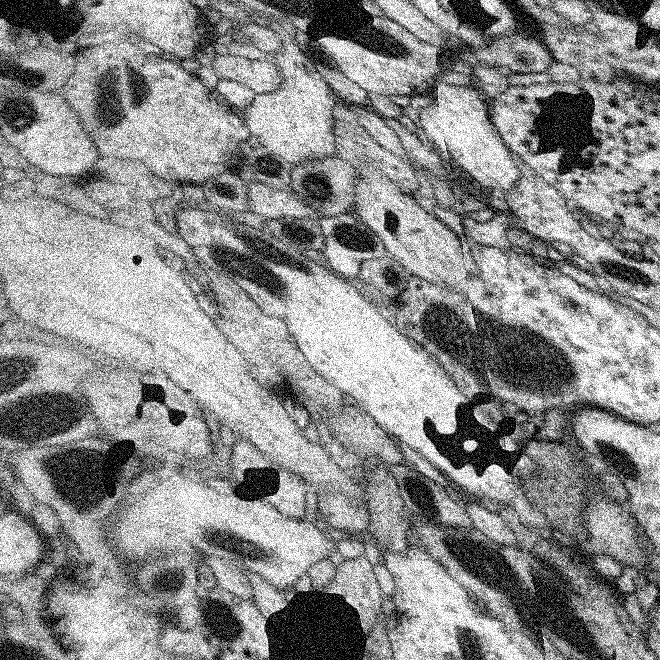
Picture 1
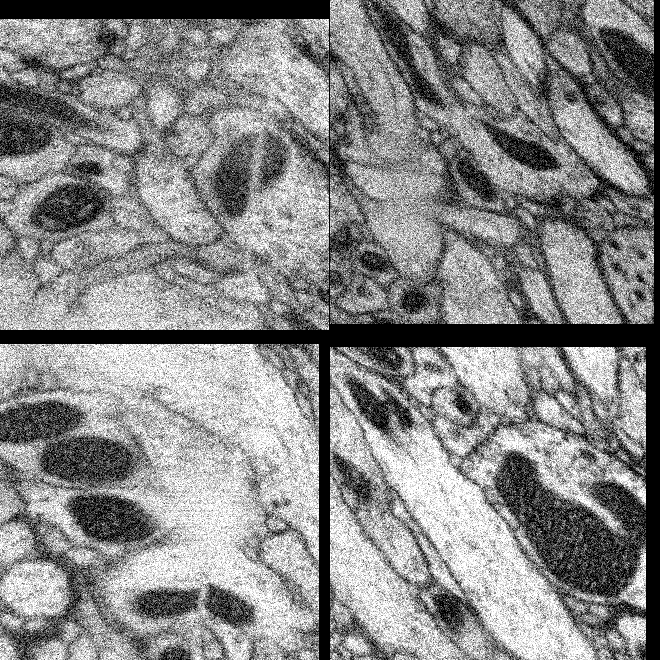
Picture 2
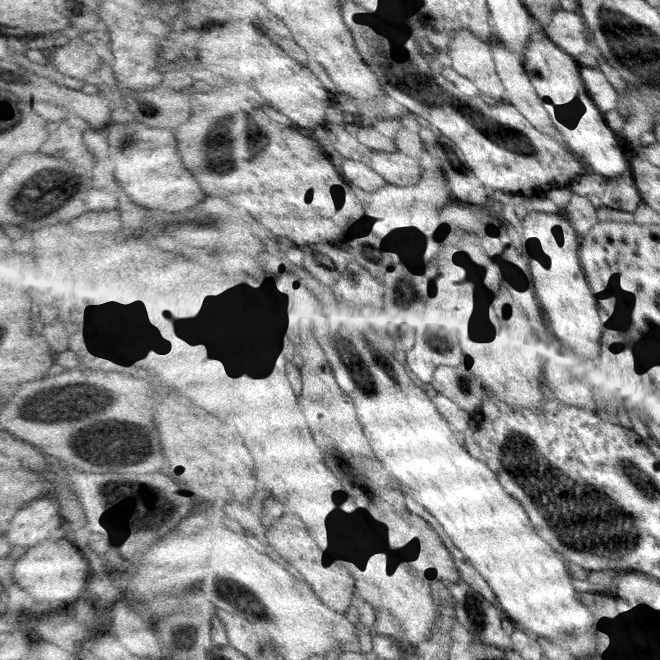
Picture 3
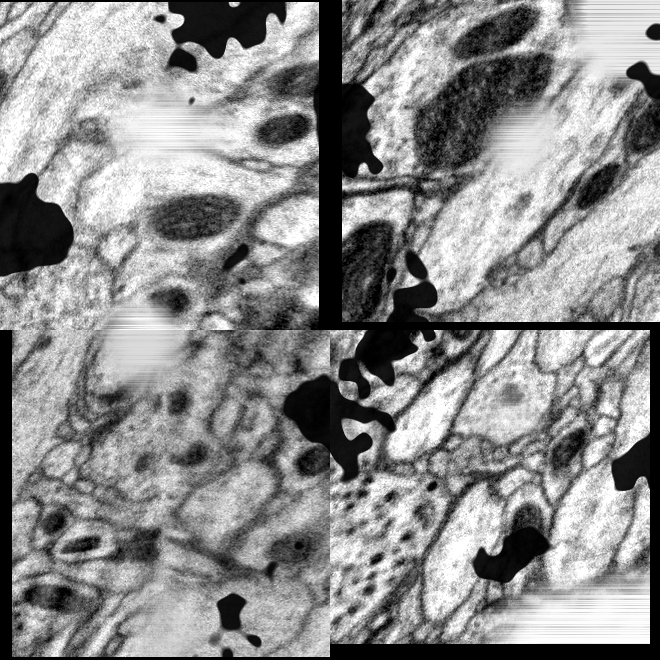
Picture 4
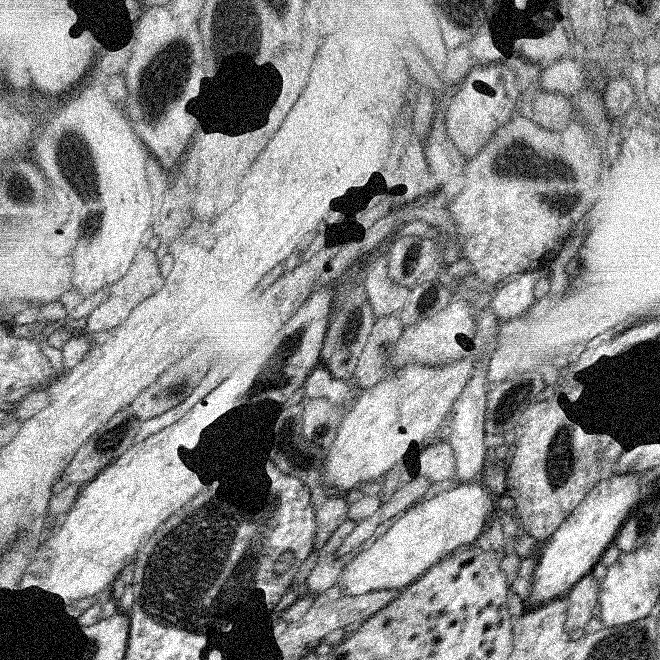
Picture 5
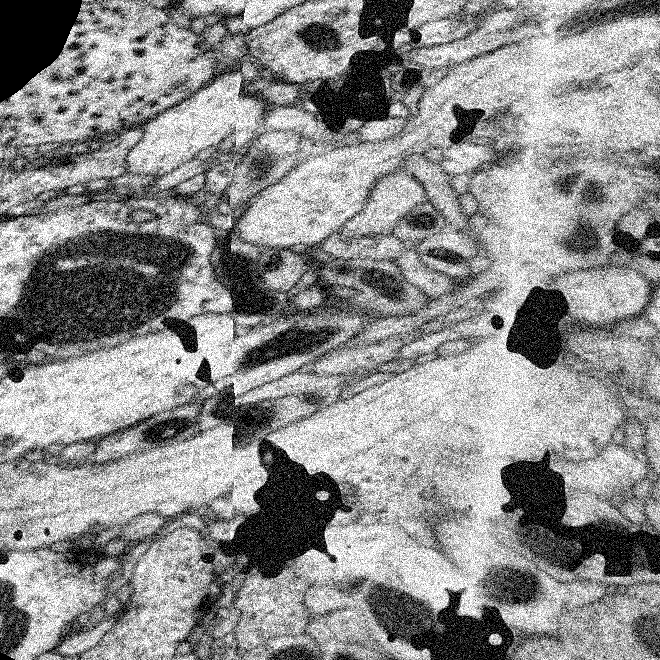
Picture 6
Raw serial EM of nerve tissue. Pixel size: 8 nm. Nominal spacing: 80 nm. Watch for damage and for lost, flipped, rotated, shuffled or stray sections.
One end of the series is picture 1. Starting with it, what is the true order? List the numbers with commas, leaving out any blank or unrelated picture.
1, 3, 2, 5, 6, 4

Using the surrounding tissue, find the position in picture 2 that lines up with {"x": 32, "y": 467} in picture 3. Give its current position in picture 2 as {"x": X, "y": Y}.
{"x": 5, "y": 487}

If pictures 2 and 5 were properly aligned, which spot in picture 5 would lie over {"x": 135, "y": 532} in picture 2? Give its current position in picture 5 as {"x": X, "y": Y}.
{"x": 145, "y": 121}

